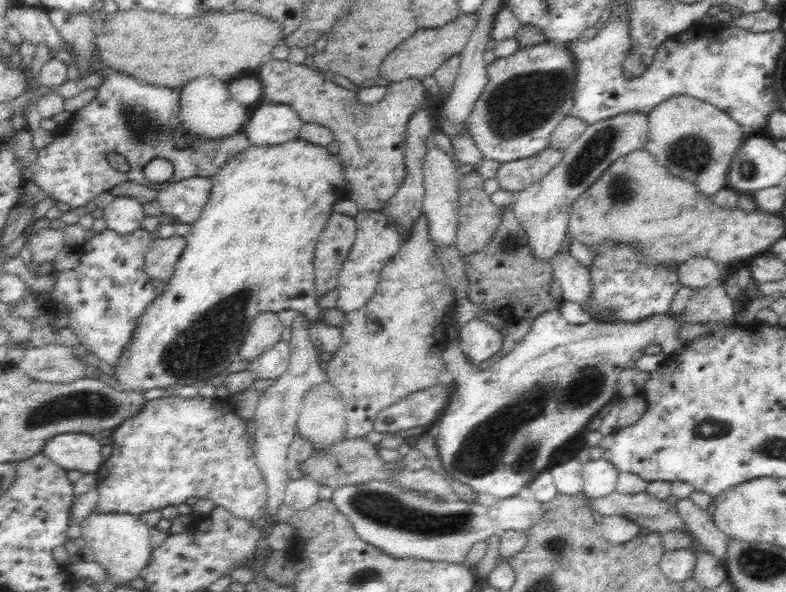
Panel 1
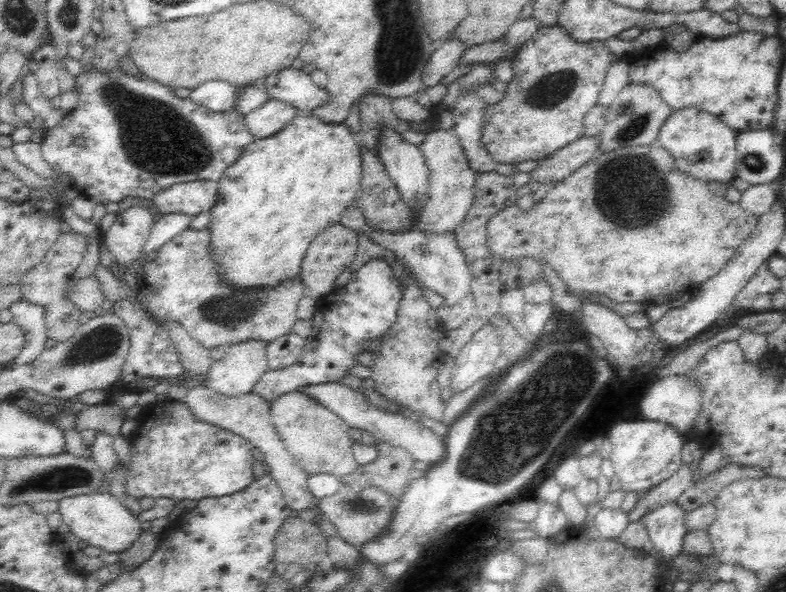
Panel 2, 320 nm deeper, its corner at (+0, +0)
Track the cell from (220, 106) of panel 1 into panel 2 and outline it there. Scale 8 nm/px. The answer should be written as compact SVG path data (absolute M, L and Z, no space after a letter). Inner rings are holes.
M210 80L200 88L190 92L190 100L206 107L212 112L226 112L233 108L237 99L238 88L222 80Z

